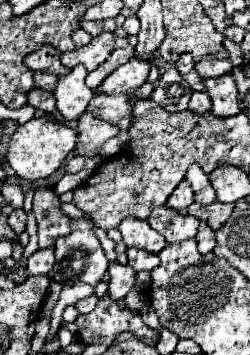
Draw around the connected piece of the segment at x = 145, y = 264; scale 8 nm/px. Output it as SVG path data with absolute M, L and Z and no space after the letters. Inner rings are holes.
M127 248L127 260L129 260L129 266L135 270L135 272L141 272L141 270L153 270L157 264L159 264L159 258L157 254L145 254L145 250L133 250L133 248Z

